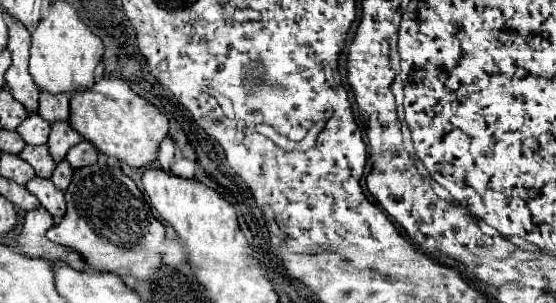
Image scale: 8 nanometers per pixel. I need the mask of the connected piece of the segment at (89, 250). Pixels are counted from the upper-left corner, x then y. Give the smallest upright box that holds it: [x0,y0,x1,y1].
[47,162,165,280]

